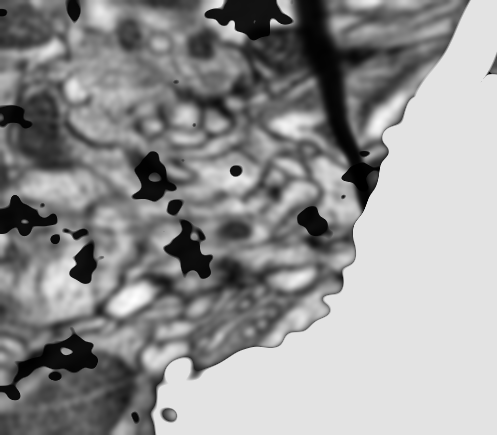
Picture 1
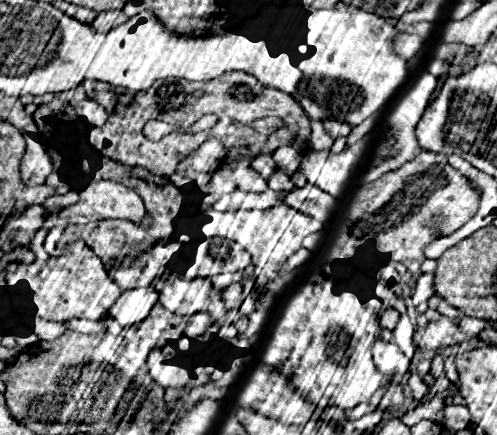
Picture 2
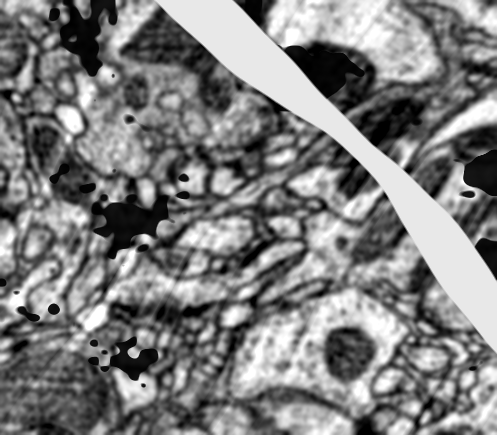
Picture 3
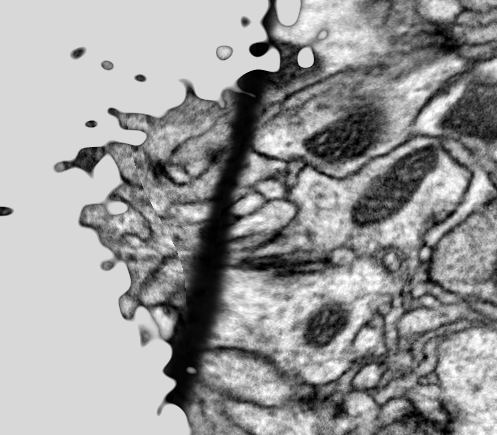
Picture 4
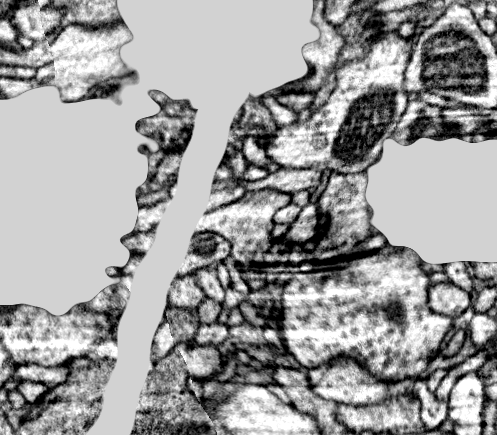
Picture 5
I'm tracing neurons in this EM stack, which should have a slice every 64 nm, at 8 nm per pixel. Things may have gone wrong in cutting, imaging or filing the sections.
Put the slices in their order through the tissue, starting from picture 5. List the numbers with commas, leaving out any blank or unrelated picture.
5, 2, 4, 1, 3

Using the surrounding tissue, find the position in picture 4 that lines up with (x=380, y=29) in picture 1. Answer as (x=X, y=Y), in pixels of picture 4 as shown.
(x=470, y=21)

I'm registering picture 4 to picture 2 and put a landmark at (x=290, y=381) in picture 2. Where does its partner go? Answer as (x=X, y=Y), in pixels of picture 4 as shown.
(x=266, y=365)

